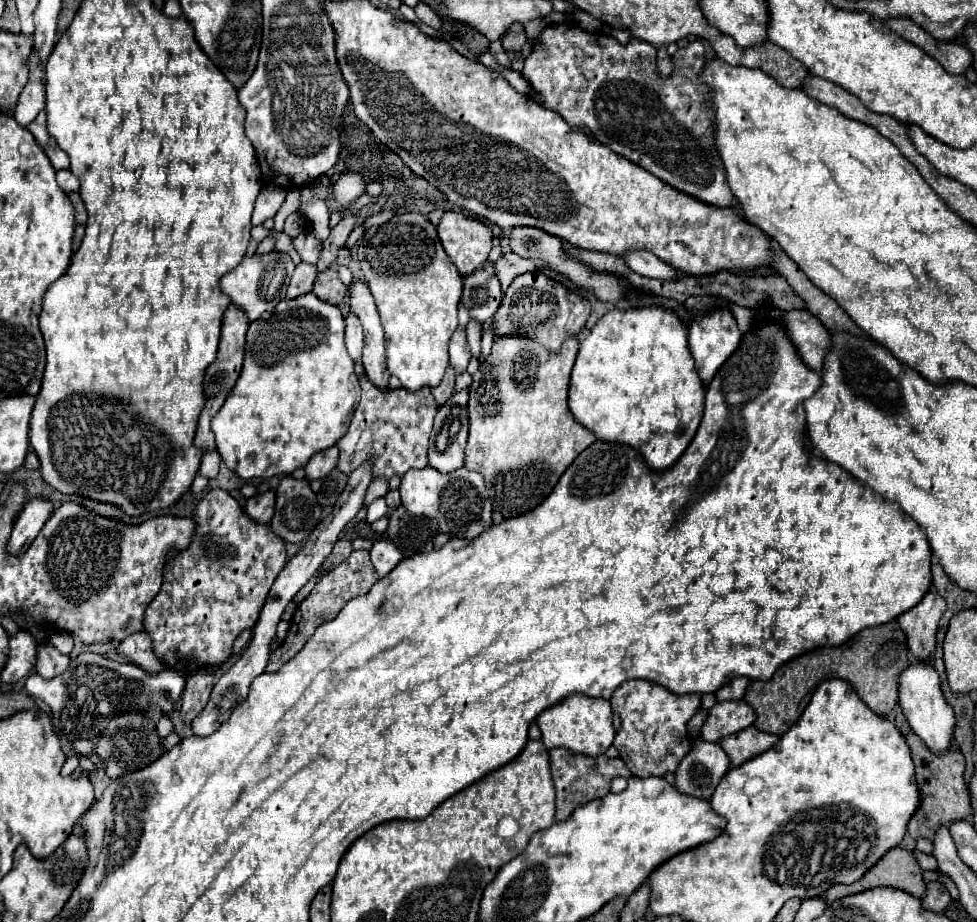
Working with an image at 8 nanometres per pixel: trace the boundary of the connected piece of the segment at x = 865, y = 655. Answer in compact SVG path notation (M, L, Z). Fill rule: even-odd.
M898 621L864 629L850 643L838 647L820 647L784 663L770 681L754 681L748 687L744 701L756 709L756 727L766 733L784 735L804 713L816 687L830 677L840 677L854 685L860 699L876 713L888 715L898 703L898 677L910 665L906 635Z

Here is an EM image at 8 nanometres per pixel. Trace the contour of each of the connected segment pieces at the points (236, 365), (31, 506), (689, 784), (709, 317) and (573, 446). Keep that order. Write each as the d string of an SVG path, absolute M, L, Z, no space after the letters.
M234 303L224 313L222 337L216 361L206 371L204 389L208 397L216 397L222 389L232 389L244 361L244 343L250 319Z
M40 497L32 499L24 507L24 511L20 513L20 517L18 517L18 521L16 521L16 525L14 525L12 533L10 533L6 553L8 555L22 555L30 547L32 539L36 539L36 535L40 533L42 525L52 515L52 511L54 511L52 501L40 499Z
M700 739L676 771L676 789L694 797L710 799L728 769L730 761L726 751L718 743Z
M716 307L712 311L706 311L704 315L696 317L690 327L688 327L688 347L690 353L696 361L696 369L698 375L704 383L712 381L712 375L718 371L718 367L724 363L724 359L728 359L728 355L732 355L732 351L736 351L736 343L740 341L740 329L736 325L736 319L732 315L730 309L724 307Z
M504 335L492 343L492 351L482 359L480 369L472 375L470 397L468 397L468 423L470 435L466 445L464 467L478 471L484 481L492 507L502 513L504 519L524 515L538 507L554 489L560 475L568 465L596 441L596 435L584 425L576 423L568 409L568 383L570 371L578 353L578 339L570 337L562 343L560 351L550 351L534 339L520 335Z

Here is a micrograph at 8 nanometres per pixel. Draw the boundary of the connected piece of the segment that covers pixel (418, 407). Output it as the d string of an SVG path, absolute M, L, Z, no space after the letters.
M360 375L362 397L354 411L348 433L336 443L340 449L338 469L346 475L356 469L360 463L374 457L374 477L404 475L408 469L424 469L428 465L428 439L432 433L432 421L438 413L438 403L434 401L430 389L406 391L378 391L372 387L366 375Z

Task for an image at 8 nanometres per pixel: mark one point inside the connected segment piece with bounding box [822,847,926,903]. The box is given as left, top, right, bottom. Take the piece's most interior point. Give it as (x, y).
(899, 868)

